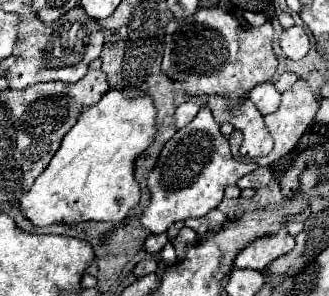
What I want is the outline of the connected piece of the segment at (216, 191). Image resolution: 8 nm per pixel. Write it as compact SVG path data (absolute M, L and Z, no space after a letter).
M201 107L195 119L177 129L177 133L165 143L155 169L147 177L151 191L151 203L145 209L141 223L155 235L167 231L167 227L179 219L203 217L215 209L223 199L223 189L235 185L243 175L255 171L259 165L245 165L233 159L229 139L221 133L221 125L213 119L209 107Z

